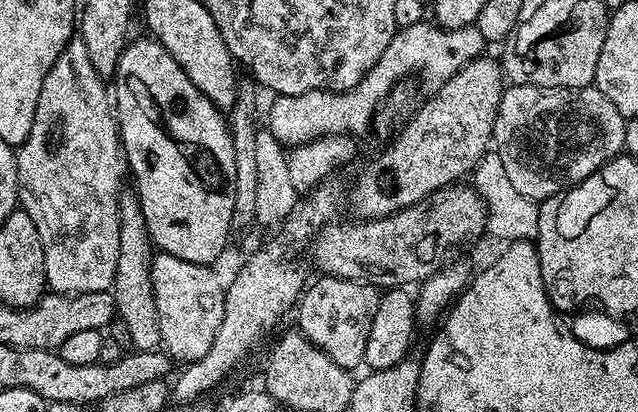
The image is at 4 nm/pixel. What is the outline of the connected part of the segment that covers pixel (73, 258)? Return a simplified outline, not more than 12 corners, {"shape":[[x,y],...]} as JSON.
{"shape":[[86,43],[16,154],[54,293],[109,292],[122,146]]}

